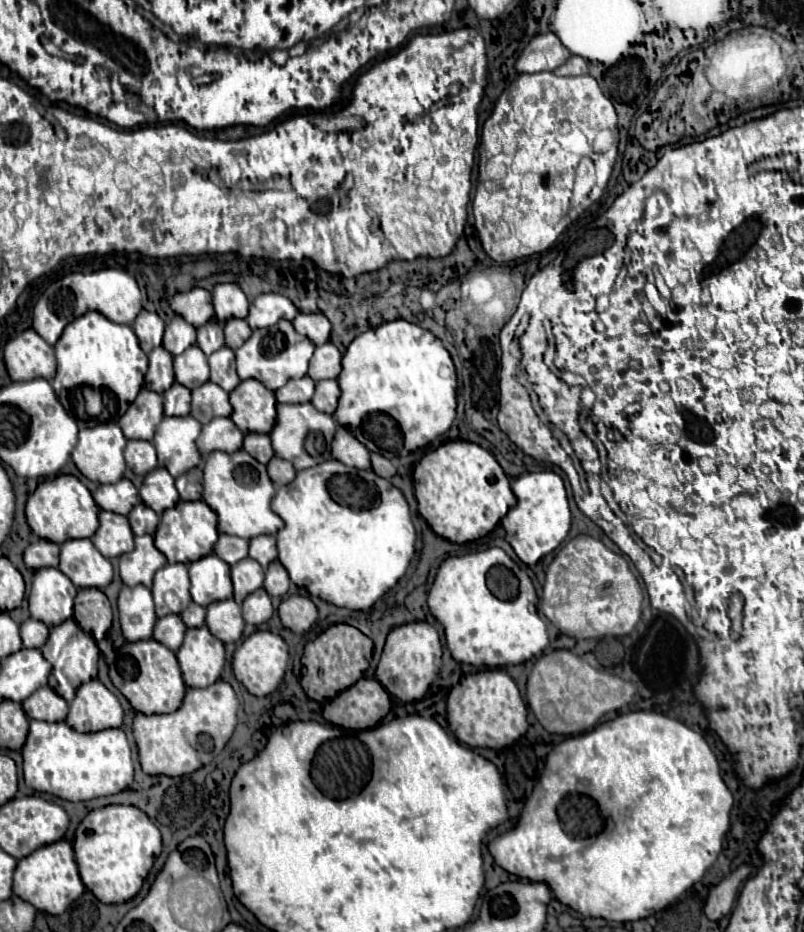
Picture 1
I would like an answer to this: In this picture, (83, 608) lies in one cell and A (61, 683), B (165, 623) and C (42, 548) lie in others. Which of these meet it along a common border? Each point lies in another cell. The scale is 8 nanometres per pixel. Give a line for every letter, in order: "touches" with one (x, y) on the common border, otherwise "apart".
A: touches (83, 629)
B: apart
C: apart

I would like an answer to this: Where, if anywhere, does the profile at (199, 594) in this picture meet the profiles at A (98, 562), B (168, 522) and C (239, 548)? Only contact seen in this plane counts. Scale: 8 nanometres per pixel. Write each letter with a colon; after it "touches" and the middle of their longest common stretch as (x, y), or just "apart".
A: apart
B: touches (201, 557)
C: touches (222, 559)

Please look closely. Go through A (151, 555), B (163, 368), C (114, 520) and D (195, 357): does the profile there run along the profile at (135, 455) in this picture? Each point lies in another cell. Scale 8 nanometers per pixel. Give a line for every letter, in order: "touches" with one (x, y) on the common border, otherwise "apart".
A: apart
B: apart
C: apart
D: apart

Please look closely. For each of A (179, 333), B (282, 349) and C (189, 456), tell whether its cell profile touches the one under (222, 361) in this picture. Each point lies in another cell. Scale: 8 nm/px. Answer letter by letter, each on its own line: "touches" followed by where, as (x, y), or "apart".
A: apart
B: touches (235, 366)
C: apart

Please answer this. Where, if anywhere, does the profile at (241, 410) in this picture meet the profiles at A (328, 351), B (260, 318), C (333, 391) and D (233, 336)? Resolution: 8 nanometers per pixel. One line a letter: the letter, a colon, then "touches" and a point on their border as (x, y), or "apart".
A: apart
B: apart
C: apart
D: apart

